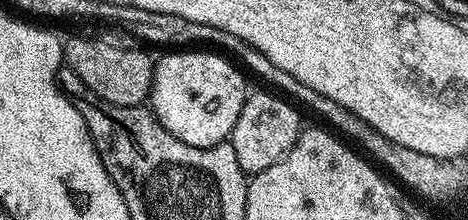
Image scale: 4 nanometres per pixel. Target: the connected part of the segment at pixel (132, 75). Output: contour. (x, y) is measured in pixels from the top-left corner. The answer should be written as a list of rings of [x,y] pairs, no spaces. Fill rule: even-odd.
[[[74,36],[63,43],[62,59],[65,67],[70,68],[72,74],[76,74],[76,78],[80,78],[80,82],[84,82],[84,86],[88,86],[88,90],[92,90],[92,94],[96,94],[104,102],[121,108],[137,108],[147,103],[150,87],[154,85],[155,66],[155,61],[150,60],[148,53],[141,52],[138,48],[121,48],[120,45],[109,44],[106,40],[89,40],[86,36]]]

